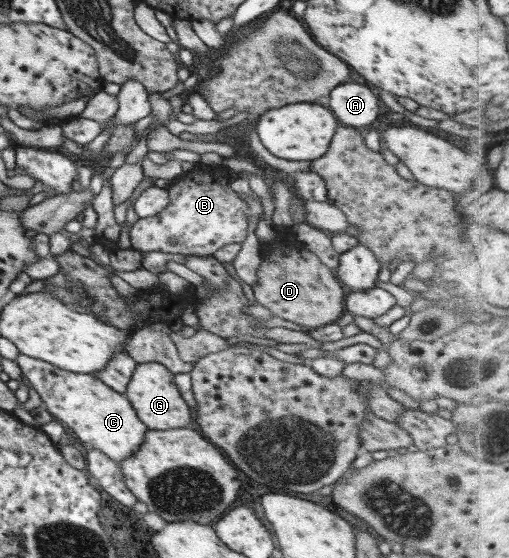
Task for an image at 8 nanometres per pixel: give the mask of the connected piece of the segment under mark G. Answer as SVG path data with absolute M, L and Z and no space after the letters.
M156 362L137 363L125 387L125 398L136 412L138 419L151 430L172 430L193 427L190 422L190 409L180 398L174 386L173 373Z

